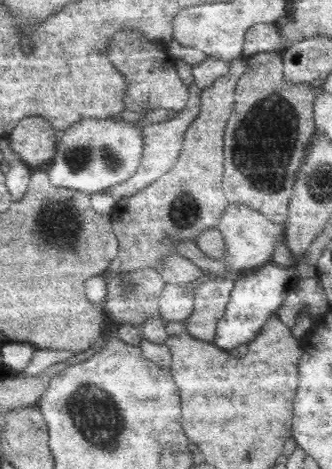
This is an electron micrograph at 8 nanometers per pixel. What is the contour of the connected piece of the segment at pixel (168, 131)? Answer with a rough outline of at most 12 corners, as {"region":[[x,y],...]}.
{"region":[[202,90],[167,122],[147,124],[134,176],[105,192],[116,202],[140,192],[177,163],[186,129],[197,120]]}

